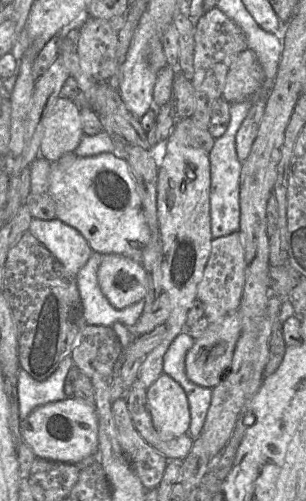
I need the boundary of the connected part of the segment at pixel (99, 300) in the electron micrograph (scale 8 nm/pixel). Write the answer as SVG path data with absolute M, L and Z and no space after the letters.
M92 252L87 263L76 275L85 322L88 325L110 327L115 322L120 322L128 328L132 328L143 313L145 301L140 300L124 309L116 309L110 304L98 283L98 268L102 257L102 254Z

